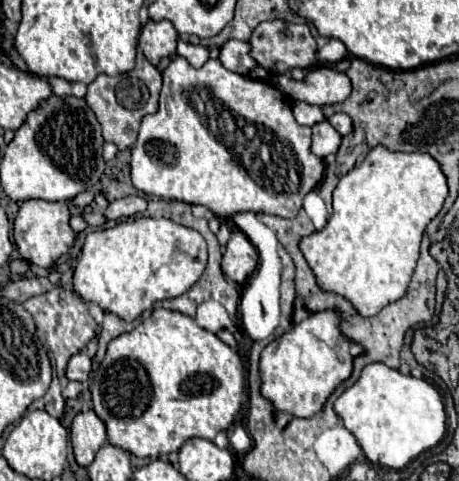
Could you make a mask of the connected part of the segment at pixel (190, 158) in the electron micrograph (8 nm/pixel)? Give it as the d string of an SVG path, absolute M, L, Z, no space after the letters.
M174 57L172 63L166 67L166 71L162 73L164 77L164 85L162 85L162 93L160 93L160 107L154 115L146 115L142 119L142 127L138 133L138 141L136 145L132 145L132 161L130 161L130 169L132 169L132 183L136 189L144 191L146 195L154 195L154 197L162 197L162 199L176 199L176 201L184 201L188 205L204 205L208 207L214 215L218 217L232 217L240 211L254 211L254 213L268 213L268 215L278 215L278 217L288 217L294 219L298 215L298 211L302 209L302 199L308 191L312 191L322 175L324 175L324 161L320 157L316 157L310 151L310 127L302 127L296 123L292 109L290 109L290 101L288 97L258 79L252 77L244 77L244 75L236 75L228 69L222 67L222 63L218 59L208 59L200 69L190 67L190 63L184 57Z

